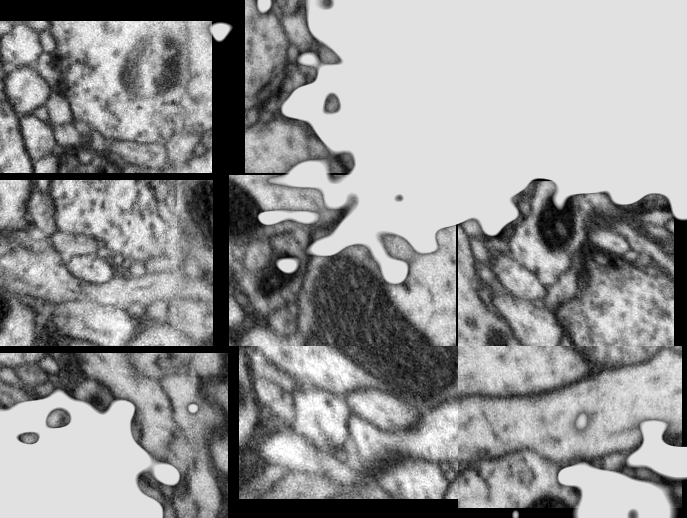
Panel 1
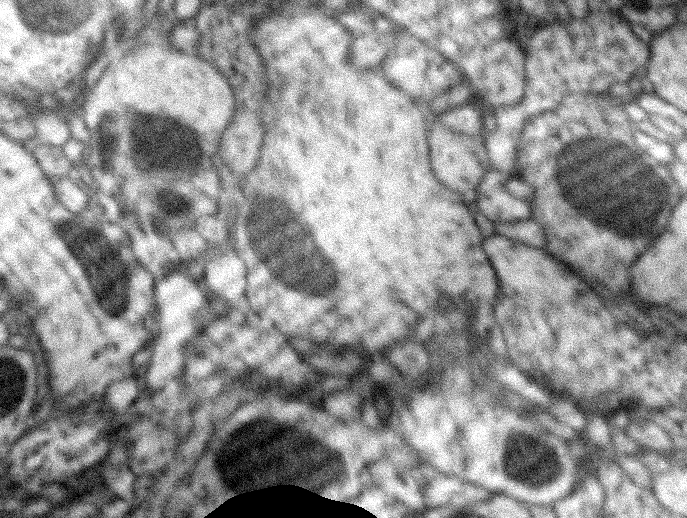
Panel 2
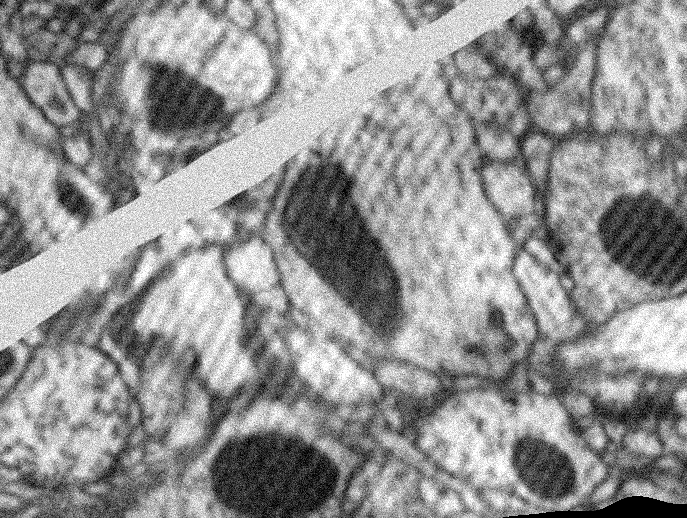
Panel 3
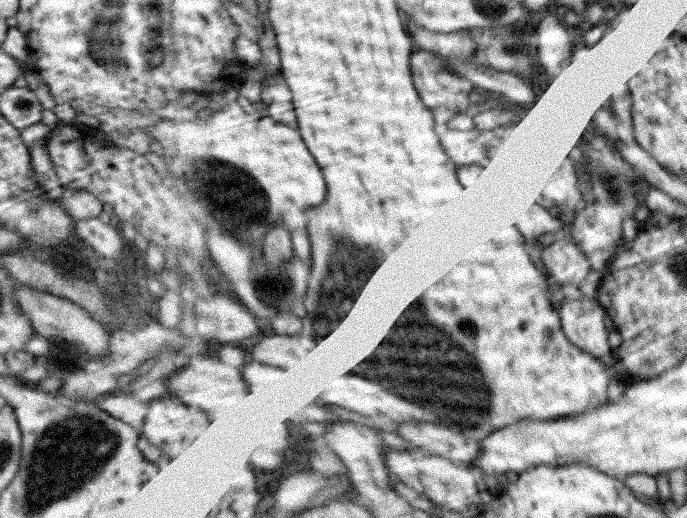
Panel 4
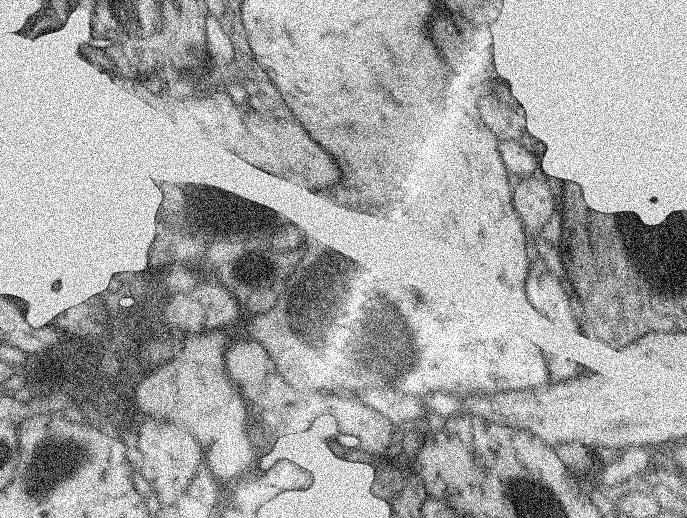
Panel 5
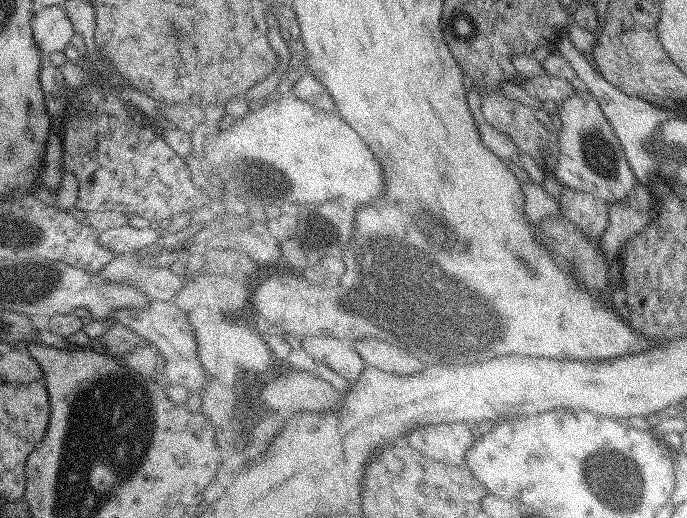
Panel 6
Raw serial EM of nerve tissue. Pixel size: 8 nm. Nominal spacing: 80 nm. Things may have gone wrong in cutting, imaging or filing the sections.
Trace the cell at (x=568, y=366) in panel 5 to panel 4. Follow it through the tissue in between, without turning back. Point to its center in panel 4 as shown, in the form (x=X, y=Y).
(x=584, y=321)

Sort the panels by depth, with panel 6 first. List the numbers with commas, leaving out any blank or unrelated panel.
6, 1, 4, 5, 3, 2

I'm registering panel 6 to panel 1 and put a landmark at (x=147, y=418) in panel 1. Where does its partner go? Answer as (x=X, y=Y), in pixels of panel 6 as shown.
(x=173, y=352)

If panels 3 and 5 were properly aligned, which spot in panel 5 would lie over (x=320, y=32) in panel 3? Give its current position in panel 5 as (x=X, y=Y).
(x=357, y=107)

